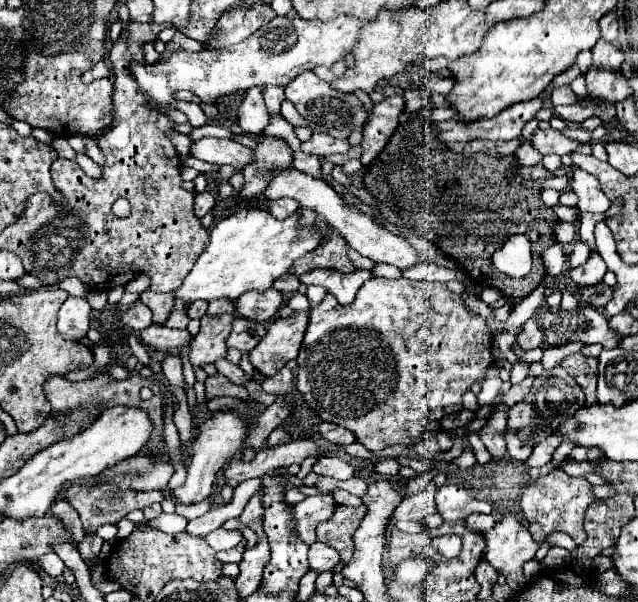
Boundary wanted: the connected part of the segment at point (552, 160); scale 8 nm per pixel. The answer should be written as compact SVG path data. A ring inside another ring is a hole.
M555 154L547 155L547 169L552 173L553 176L558 177L565 174L565 169L561 168L561 158Z

